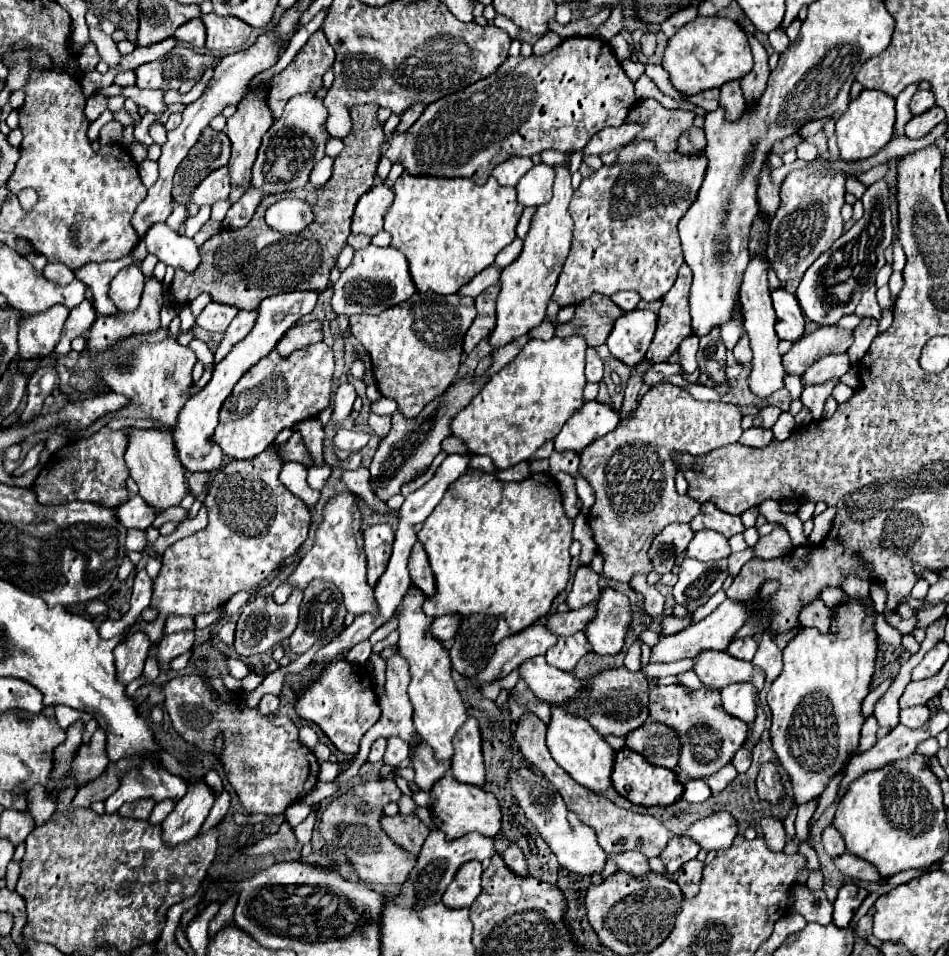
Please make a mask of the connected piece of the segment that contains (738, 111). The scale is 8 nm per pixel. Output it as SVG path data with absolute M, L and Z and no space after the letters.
M732 82L732 84L724 84L720 88L720 108L724 108L726 112L726 120L728 122L736 122L740 120L740 116L744 114L746 102L740 90L740 82Z

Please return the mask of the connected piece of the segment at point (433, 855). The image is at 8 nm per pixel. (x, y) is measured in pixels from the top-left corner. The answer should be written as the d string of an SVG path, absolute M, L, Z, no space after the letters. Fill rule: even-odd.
M432 830L422 846L422 852L418 854L418 862L414 866L414 870L410 872L410 878L402 884L402 890L398 892L396 900L402 906L428 906L434 904L442 898L444 890L448 888L448 884L454 880L456 870L468 862L468 860L484 860L484 858L492 858L496 852L494 848L494 838L484 836L480 832L470 832L468 836L460 836L456 840L446 840L442 830Z

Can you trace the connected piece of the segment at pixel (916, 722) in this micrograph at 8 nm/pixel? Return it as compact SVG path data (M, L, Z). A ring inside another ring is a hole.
M912 706L906 710L900 710L900 724L908 728L920 728L928 720L928 706Z

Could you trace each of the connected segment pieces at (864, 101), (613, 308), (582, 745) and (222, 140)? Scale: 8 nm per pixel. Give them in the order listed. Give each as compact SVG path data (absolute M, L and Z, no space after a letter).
M862 90L860 96L850 102L844 116L840 116L836 122L836 136L842 160L858 162L880 152L892 138L894 122L896 122L894 98L880 90Z
M592 294L588 300L576 304L574 318L566 324L556 324L556 336L584 336L588 346L596 348L606 342L616 316L620 316L622 310L602 294Z
M552 708L552 716L548 722L546 746L556 760L578 784L586 786L592 792L602 792L612 786L612 768L614 768L614 748L604 742L604 738L588 724L588 720L580 716L572 716L562 708Z
M204 128L200 140L190 148L188 156L176 170L172 198L176 204L188 204L192 190L212 170L226 166L230 160L230 140L222 132Z

